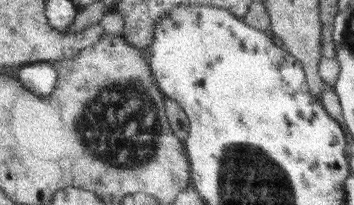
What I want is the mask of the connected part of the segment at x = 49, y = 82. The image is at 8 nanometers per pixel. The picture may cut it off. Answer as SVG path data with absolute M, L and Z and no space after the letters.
M26 64L16 72L16 79L36 96L49 97L56 88L58 73L53 64L40 67L35 64Z

